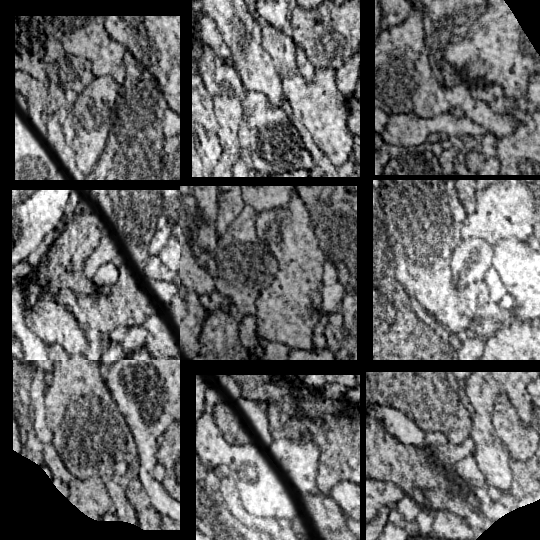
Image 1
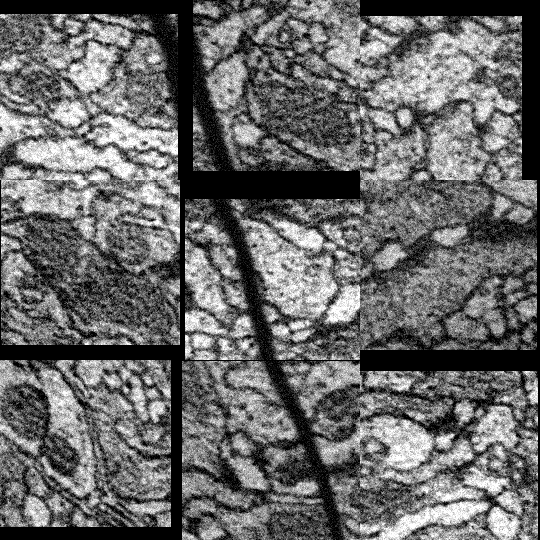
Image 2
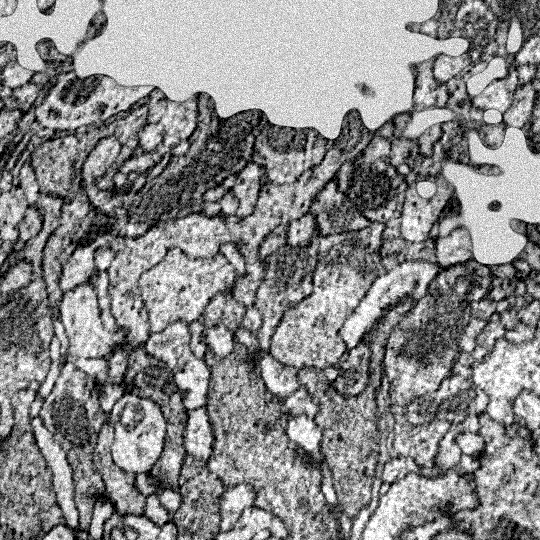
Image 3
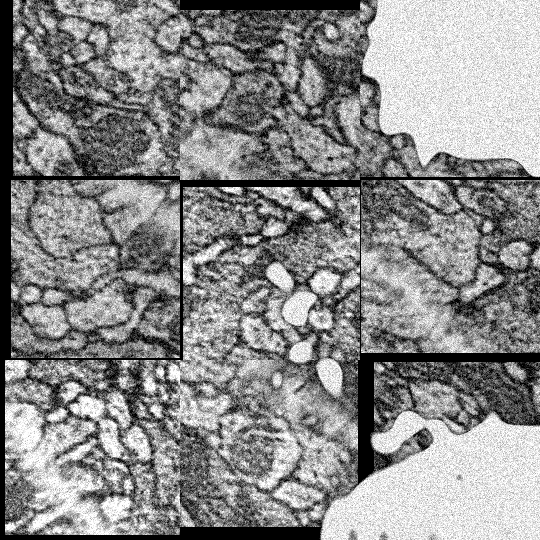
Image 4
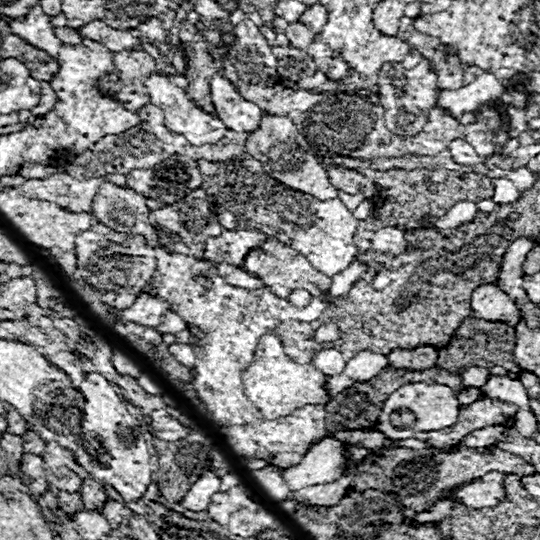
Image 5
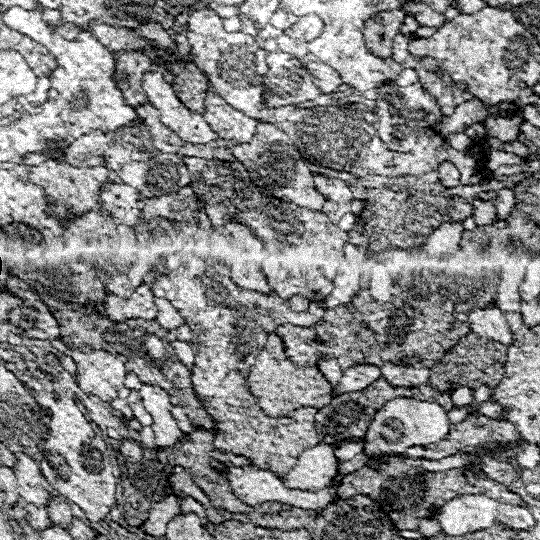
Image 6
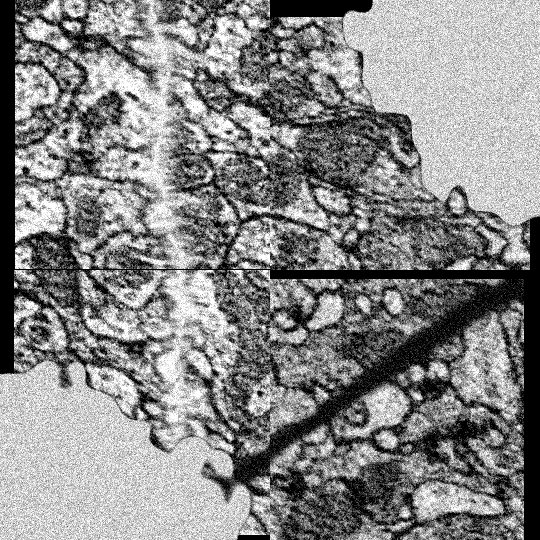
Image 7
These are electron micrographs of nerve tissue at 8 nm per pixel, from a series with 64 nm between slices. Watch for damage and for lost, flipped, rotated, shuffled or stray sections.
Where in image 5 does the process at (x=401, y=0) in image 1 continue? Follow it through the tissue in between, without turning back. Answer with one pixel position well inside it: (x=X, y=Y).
(x=152, y=28)

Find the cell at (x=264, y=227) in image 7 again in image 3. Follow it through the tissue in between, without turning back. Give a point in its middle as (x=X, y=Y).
(x=299, y=232)

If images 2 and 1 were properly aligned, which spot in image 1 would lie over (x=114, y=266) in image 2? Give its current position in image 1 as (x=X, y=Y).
(x=157, y=168)

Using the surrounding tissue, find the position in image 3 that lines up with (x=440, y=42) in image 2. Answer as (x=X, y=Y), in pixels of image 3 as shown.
(x=539, y=477)

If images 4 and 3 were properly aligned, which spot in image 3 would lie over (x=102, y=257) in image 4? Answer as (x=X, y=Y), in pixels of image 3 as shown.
(x=137, y=328)

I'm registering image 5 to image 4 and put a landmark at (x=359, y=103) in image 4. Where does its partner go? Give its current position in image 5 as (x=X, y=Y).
(x=232, y=75)

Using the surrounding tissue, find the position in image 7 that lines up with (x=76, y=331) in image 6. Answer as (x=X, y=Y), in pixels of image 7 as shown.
(x=89, y=344)

